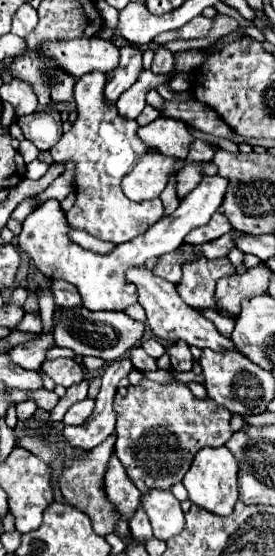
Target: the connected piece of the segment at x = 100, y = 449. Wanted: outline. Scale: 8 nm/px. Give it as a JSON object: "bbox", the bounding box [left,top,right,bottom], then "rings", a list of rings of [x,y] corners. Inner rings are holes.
{"bbox":[60,435,120,537],"rings":[[[110,435],[94,451],[90,451],[90,455],[86,459],[78,459],[78,467],[76,467],[76,459],[68,459],[64,463],[64,469],[62,469],[62,475],[60,475],[60,489],[62,489],[64,499],[70,505],[74,505],[80,511],[84,511],[92,519],[94,531],[98,535],[102,535],[102,537],[106,537],[108,533],[112,533],[116,521],[120,519],[120,515],[116,513],[114,505],[104,495],[104,487],[100,487],[100,481],[104,479],[104,473],[106,473],[106,467],[108,467],[108,459],[114,453],[114,443],[116,443],[116,435]]]}

